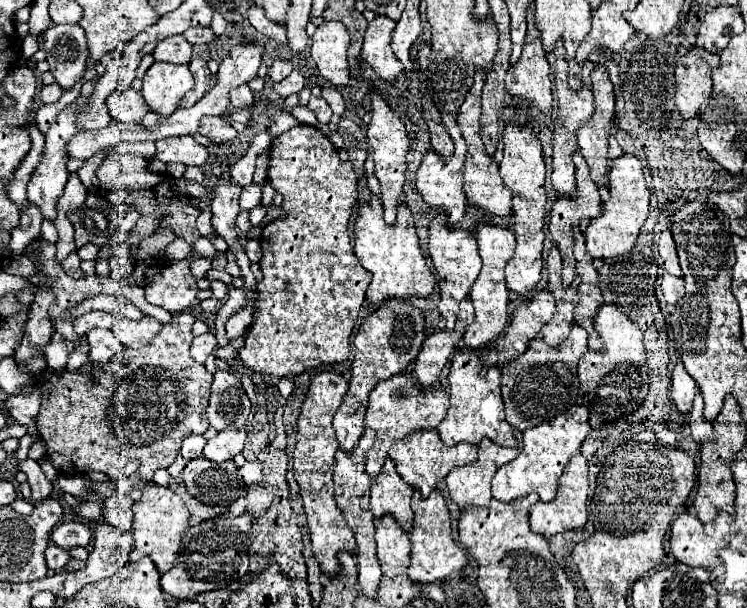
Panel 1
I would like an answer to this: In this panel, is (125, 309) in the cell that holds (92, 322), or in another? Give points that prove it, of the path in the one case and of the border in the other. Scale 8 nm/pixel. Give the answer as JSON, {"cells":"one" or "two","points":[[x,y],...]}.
{"cells":"two","points":[[84,317],[84,315],[87,315],[89,312],[103,311],[106,313],[109,312],[109,314],[116,316],[118,319]]}

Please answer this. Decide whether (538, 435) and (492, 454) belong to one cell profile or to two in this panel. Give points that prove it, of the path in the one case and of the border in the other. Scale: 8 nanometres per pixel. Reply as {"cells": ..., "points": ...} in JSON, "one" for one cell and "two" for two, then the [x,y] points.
{"cells":"two","points":[[492,497],[491,480],[495,472],[503,464],[514,460],[521,453],[522,431]]}

